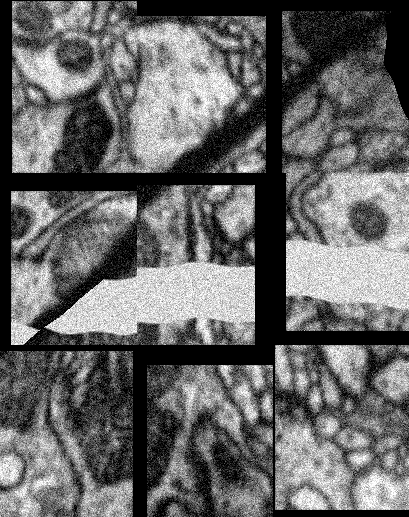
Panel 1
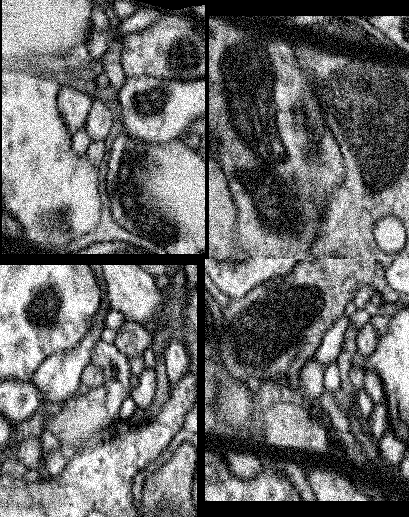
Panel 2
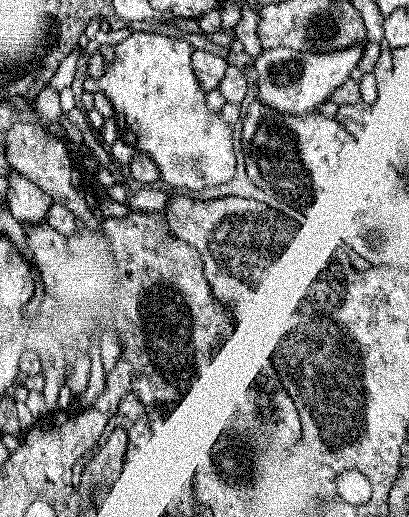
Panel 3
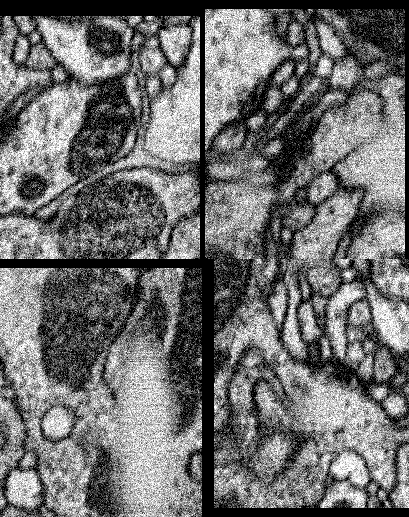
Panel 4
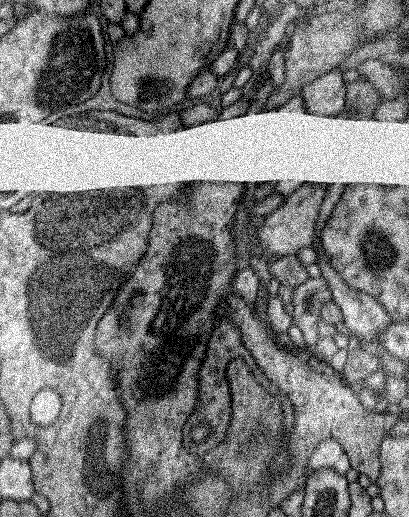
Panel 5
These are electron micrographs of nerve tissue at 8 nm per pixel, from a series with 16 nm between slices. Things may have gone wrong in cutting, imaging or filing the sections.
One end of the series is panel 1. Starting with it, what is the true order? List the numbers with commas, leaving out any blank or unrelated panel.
1, 4, 3, 2, 5

